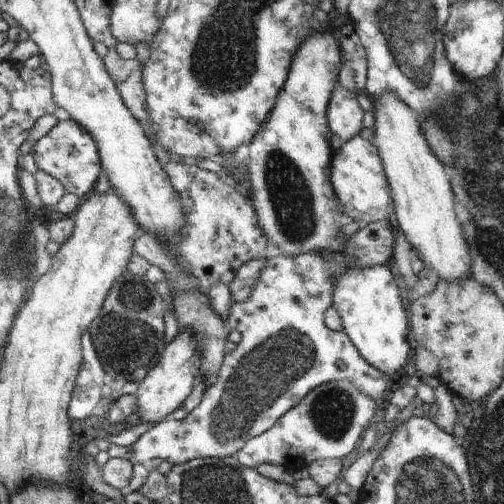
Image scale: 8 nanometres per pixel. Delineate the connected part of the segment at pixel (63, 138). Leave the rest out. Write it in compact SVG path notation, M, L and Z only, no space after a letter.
M60 120L46 136L34 144L31 152L39 171L56 178L66 193L84 196L97 185L102 173L98 148L92 136L74 120Z

